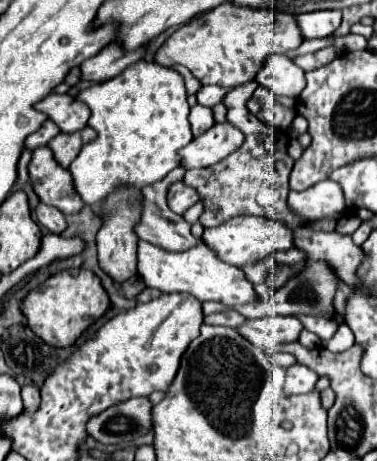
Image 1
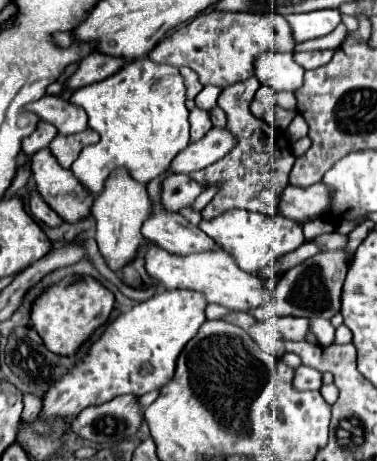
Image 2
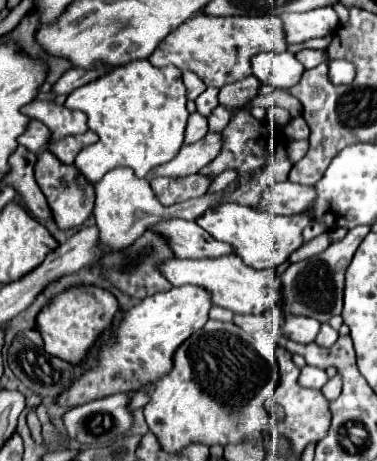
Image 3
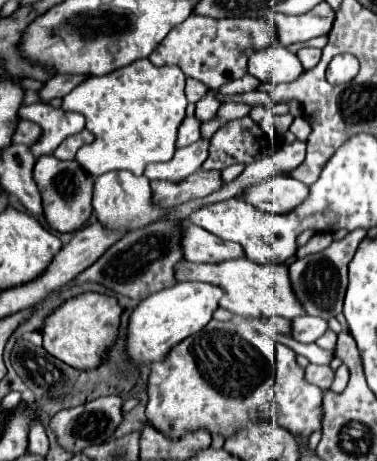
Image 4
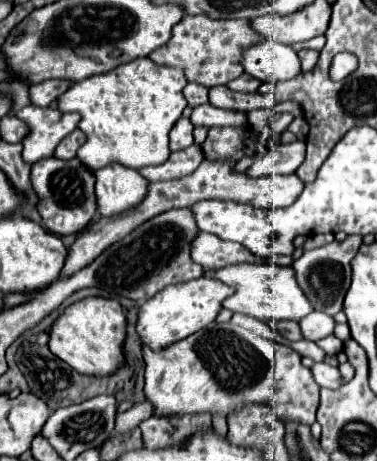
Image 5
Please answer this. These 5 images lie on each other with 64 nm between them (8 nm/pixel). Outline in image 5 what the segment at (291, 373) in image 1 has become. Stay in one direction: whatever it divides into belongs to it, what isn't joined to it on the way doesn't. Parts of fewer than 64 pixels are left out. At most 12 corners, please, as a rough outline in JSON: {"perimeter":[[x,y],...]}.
{"perimeter":[[324,362],[312,366],[320,388],[338,390],[344,384],[340,370]]}

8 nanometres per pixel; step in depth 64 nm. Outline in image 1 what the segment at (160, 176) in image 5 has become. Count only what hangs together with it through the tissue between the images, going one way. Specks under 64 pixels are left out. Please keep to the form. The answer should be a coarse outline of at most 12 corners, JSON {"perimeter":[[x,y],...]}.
{"perimeter":[[228,122],[214,124],[180,152],[184,170],[212,166],[244,142]]}

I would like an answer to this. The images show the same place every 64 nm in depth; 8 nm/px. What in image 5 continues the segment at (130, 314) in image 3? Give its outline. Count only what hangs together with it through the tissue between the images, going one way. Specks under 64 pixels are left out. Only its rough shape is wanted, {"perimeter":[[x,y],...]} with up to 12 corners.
{"perimeter":[[202,276],[146,300],[136,330],[158,350],[216,320],[232,288]]}

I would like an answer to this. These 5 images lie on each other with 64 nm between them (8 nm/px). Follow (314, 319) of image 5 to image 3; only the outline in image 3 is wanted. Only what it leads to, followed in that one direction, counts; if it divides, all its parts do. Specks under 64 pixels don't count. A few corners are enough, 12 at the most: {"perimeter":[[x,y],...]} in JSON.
{"perimeter":[[286,316],[282,334],[310,344],[320,322],[308,316]]}

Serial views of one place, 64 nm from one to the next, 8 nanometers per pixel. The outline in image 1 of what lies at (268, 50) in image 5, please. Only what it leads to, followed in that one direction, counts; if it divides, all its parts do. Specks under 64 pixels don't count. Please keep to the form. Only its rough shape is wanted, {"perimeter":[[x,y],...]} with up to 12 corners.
{"perimeter":[[284,54],[268,56],[256,82],[276,96],[298,98],[304,70]]}

